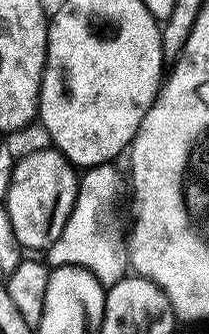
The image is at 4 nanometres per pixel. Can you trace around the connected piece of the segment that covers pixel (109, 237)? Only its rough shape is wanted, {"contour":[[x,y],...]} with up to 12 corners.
{"contour":[[114,164],[79,177],[79,194],[48,266],[87,269],[104,287],[128,258],[104,229],[115,205]]}

